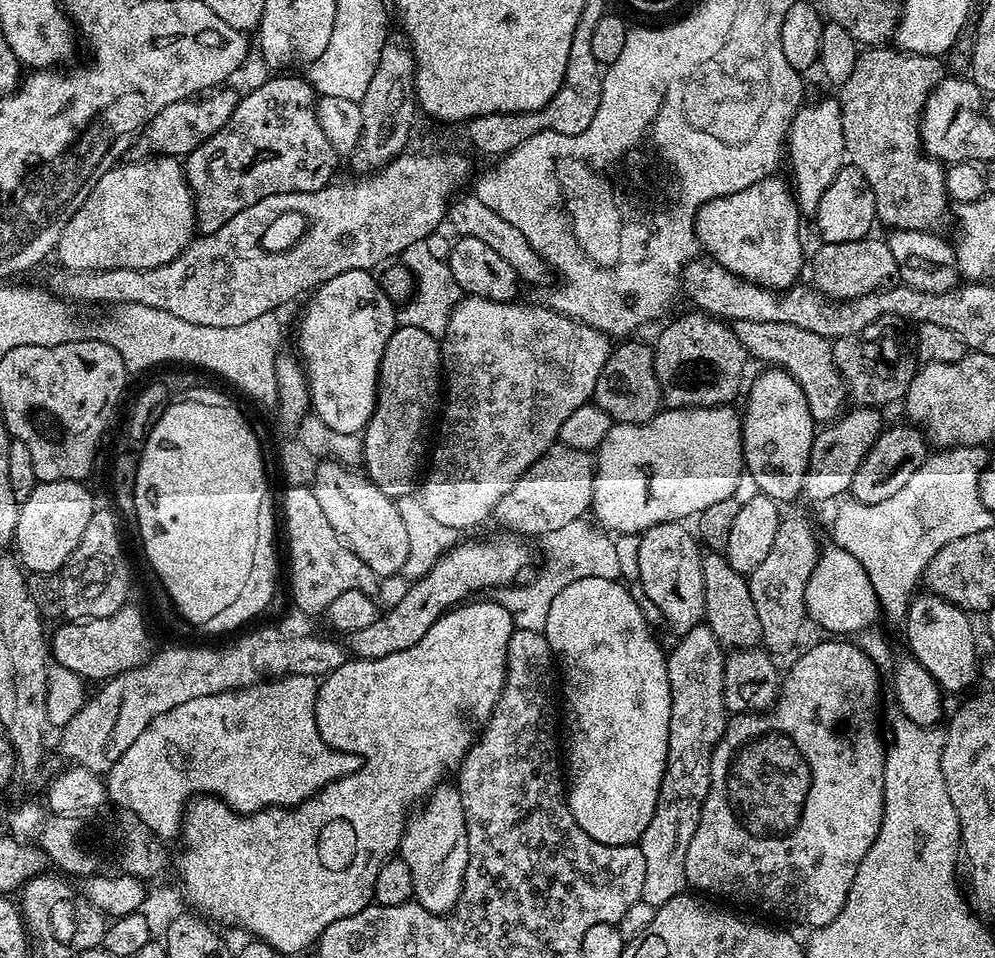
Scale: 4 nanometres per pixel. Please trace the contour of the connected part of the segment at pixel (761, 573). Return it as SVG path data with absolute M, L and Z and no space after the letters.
M781 519L770 554L766 554L762 566L747 577L750 598L754 598L754 610L758 610L758 622L762 628L760 639L769 653L788 652L799 642L800 631L806 625L806 582L810 582L810 574L814 574L821 551L822 544L816 541L810 521Z

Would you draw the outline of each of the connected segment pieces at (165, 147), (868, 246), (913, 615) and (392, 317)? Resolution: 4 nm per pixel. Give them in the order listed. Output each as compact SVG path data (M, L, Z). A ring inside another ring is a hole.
M217 86L199 98L179 100L163 110L158 110L158 114L150 118L148 125L136 137L130 149L131 155L136 158L157 156L186 158L194 150L198 150L198 146L206 142L206 138L218 134L222 126L232 121L234 110L240 104L241 93L228 87L232 86Z
M865 238L854 242L821 243L816 252L816 265L812 268L814 287L821 296L827 296L833 302L853 300L866 296L871 292L889 287L896 276L894 254L890 254L890 246L883 239Z
M923 595L918 597L917 600L915 597L908 605L908 615L906 617L906 625L908 624L907 651L918 662L922 662L922 666L926 666L926 670L930 670L930 674L939 682L945 693L960 692L963 688L970 687L975 682L976 676L978 680L976 636L972 633L971 622L968 621L971 620L969 613L950 602L946 602L943 596Z
M366 268L346 270L346 274L330 278L315 289L307 300L304 317L300 320L298 356L304 365L304 371L308 373L311 411L315 419L326 422L326 426L330 426L330 430L338 430L338 434L363 433L375 410L383 351L386 350L392 332L398 327L397 309L383 292L379 279Z

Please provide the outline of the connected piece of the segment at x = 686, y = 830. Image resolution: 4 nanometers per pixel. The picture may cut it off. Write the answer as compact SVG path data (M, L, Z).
M704 622L694 626L694 630L683 633L677 640L680 641L673 646L672 652L670 648L667 653L670 682L670 738L666 766L658 790L654 818L650 818L650 826L646 826L638 841L642 858L646 858L646 882L642 882L640 899L647 904L657 906L670 902L670 898L681 895L689 887L686 878L686 850L690 850L690 838L694 838L694 830L698 830L700 806L706 802L706 794L710 790L710 758L730 719L728 707L724 705L725 649L720 647L720 643Z

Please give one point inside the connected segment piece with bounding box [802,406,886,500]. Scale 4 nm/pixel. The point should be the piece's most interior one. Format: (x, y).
(838, 449)

